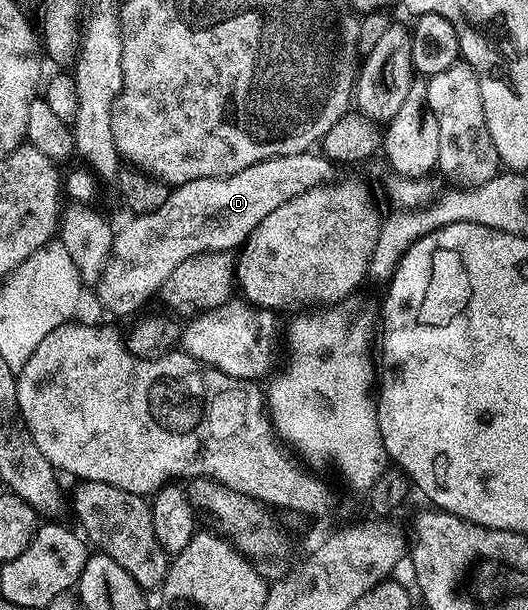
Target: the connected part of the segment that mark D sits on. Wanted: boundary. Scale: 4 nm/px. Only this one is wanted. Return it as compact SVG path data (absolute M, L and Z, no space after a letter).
M307 150L276 155L255 165L247 165L247 169L239 169L239 173L228 175L226 179L196 179L170 190L163 205L145 215L134 214L130 223L114 234L113 251L95 284L102 309L113 315L135 314L152 295L154 298L160 292L163 281L167 281L167 277L171 277L172 271L183 265L187 257L202 255L204 251L232 252L240 248L248 240L255 225L267 217L267 213L275 213L283 201L291 201L291 197L299 197L299 193L326 182L330 178L331 169L330 160L324 155Z

